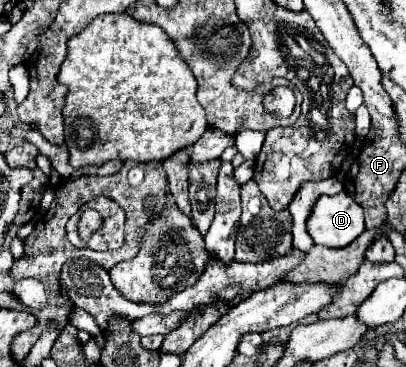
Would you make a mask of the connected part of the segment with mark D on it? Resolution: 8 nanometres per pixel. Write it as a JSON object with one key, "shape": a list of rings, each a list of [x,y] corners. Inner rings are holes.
{"shape":[[[348,191],[334,197],[322,195],[310,211],[306,229],[316,245],[340,249],[364,231],[364,213]]]}

